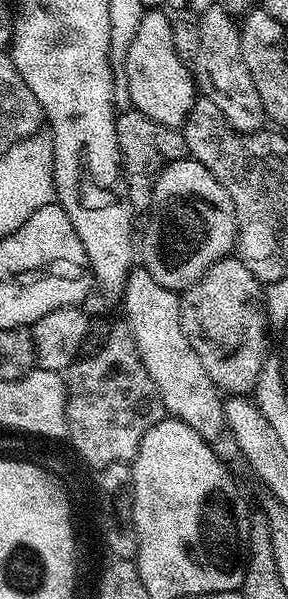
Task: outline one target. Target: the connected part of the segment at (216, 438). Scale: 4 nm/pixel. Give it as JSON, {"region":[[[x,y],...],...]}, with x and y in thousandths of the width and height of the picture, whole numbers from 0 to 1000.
{"region":[[[493,444],[462,446],[431,474],[424,503],[444,549],[479,578],[479,591],[507,611],[507,624],[535,631],[535,644],[569,673],[569,686],[587,696],[646,705],[667,718],[688,718],[701,731],[757,758],[767,768],[806,771],[823,766],[819,733],[785,705],[778,689],[781,663],[750,639],[715,624],[674,578],[646,571],[625,536],[625,494],[594,487],[563,471],[535,464]]]}

